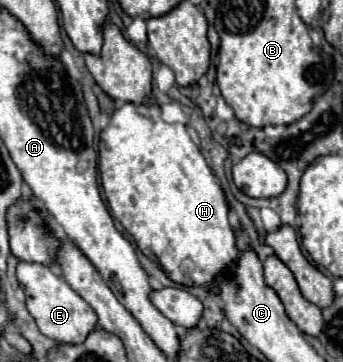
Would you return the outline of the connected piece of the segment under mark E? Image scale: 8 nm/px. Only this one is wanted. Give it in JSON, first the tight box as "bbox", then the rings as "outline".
{"bbox":[16,262,98,344],"outline":[[[18,262],[16,276],[18,276],[20,286],[26,292],[28,310],[34,316],[34,320],[36,320],[36,324],[44,336],[48,336],[56,342],[80,344],[86,340],[88,332],[94,330],[96,320],[98,320],[94,310],[50,266]]]}

